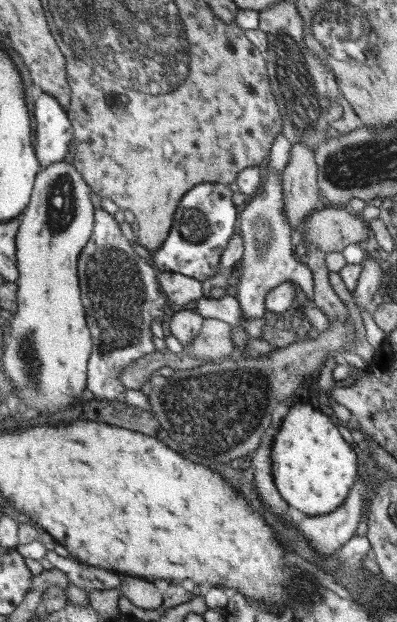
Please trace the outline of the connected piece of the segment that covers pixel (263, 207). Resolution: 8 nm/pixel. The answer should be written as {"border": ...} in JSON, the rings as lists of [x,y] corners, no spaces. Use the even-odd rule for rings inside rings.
{"border":[[[269,164],[265,174],[263,193],[253,197],[246,203],[247,206],[241,213],[240,230],[245,243],[245,254],[238,265],[238,270],[241,270],[241,277],[238,280],[237,293],[235,295],[241,304],[241,310],[243,310],[243,313],[241,313],[241,320],[245,318],[247,322],[249,322],[249,320],[265,318],[265,314],[267,314],[267,295],[271,290],[276,289],[283,282],[294,281],[297,286],[306,293],[306,296],[311,303],[313,303],[313,298],[315,296],[313,271],[295,258],[295,252],[299,247],[297,239],[298,233],[293,230],[289,218],[285,216],[283,203],[283,175],[285,174],[277,174],[277,172],[273,170],[273,166]]]}

